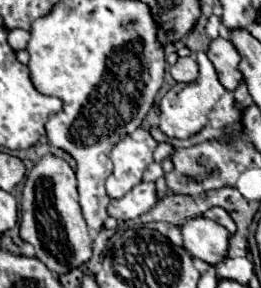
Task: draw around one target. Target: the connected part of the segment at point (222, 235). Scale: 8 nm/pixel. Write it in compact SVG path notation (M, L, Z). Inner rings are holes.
M190 219L182 229L184 245L186 249L206 261L208 265L218 265L228 255L228 241L230 233L222 229L222 225L210 221L210 219Z

